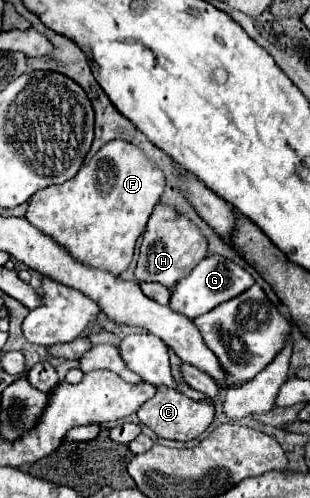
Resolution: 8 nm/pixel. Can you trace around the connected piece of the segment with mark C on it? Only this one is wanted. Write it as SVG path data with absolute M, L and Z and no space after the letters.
M157 386L157 394L137 410L139 420L147 428L151 428L159 438L181 440L181 442L195 440L201 432L205 432L207 426L213 422L213 414L215 414L213 404L195 402L195 400L187 398L185 394L181 394L179 390L169 388L169 386Z

